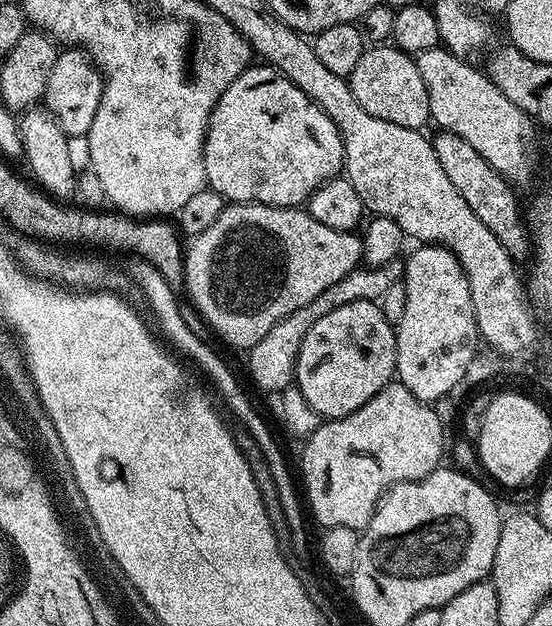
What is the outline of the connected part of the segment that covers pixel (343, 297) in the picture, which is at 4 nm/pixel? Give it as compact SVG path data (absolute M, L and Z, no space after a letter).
M398 259L382 265L355 268L347 275L343 275L343 279L339 279L339 283L331 283L331 287L327 287L327 291L322 291L320 295L315 295L315 299L311 299L311 303L307 303L307 307L299 307L299 311L295 311L287 319L275 323L275 327L271 327L271 331L267 331L267 335L263 339L259 339L259 343L255 343L253 348L248 350L250 379L265 393L276 393L277 395L288 389L294 384L297 375L299 347L303 343L307 331L311 331L311 327L315 327L315 323L319 319L323 319L323 315L327 315L327 311L335 311L335 307L343 307L347 303L356 301L380 303L383 295L387 295L388 289L402 281L404 275L404 260Z

